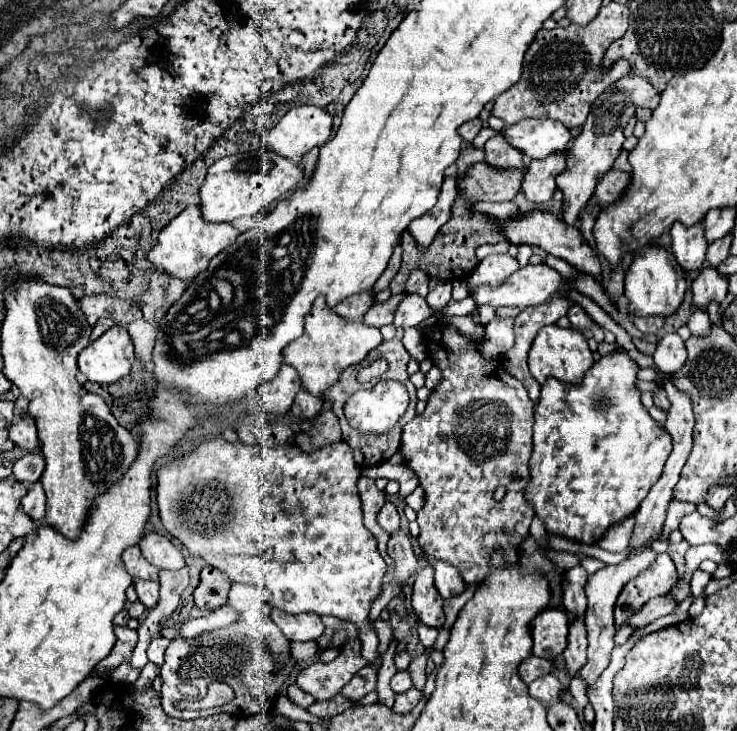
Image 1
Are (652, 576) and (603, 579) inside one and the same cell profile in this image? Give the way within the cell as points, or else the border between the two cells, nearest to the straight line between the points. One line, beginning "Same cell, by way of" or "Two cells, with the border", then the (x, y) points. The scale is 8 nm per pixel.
Two cells, with the border (615, 618), (614, 608), (622, 588), (625, 588), (625, 585), (630, 580), (633, 580), (640, 572), (646, 570), (650, 564), (653, 564), (658, 554)

